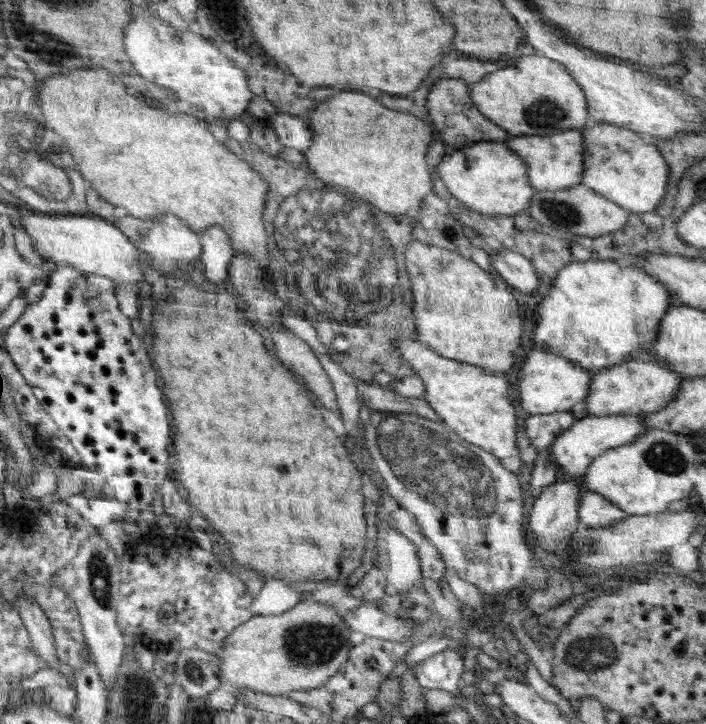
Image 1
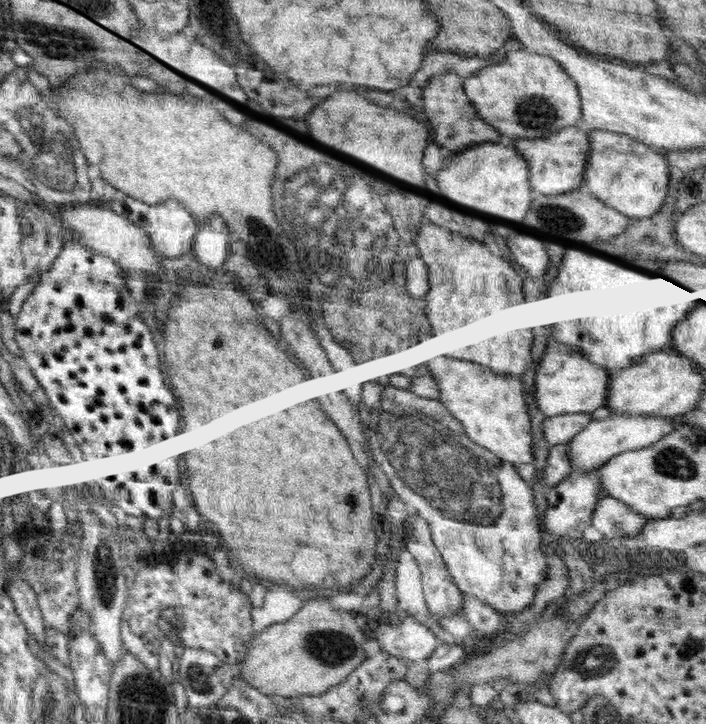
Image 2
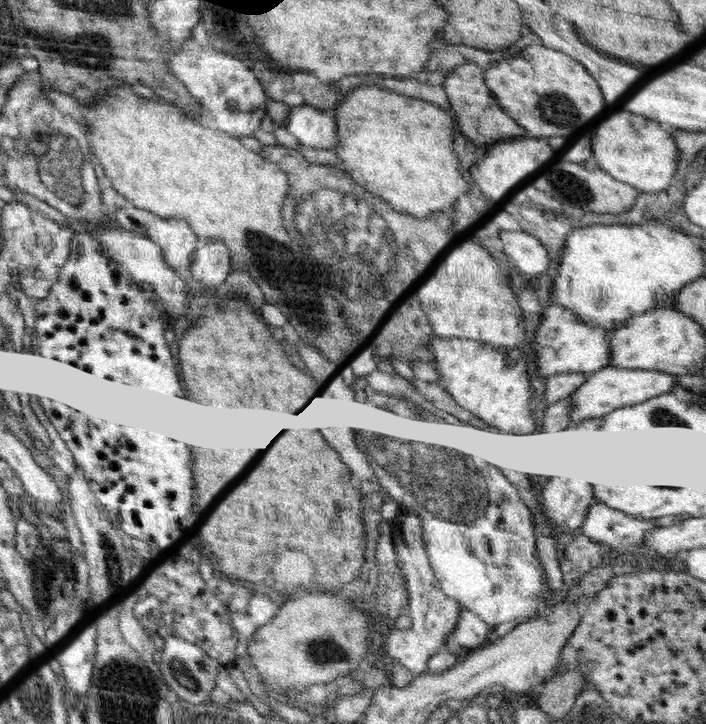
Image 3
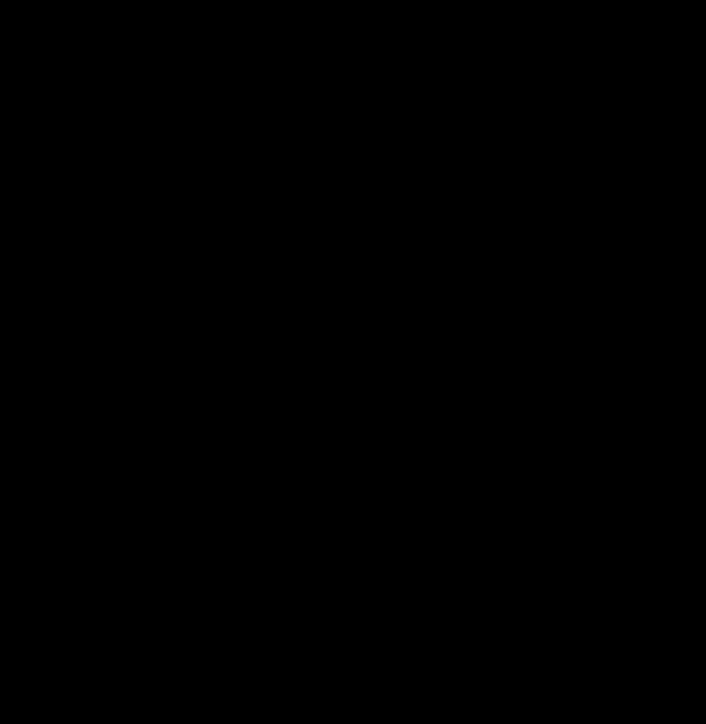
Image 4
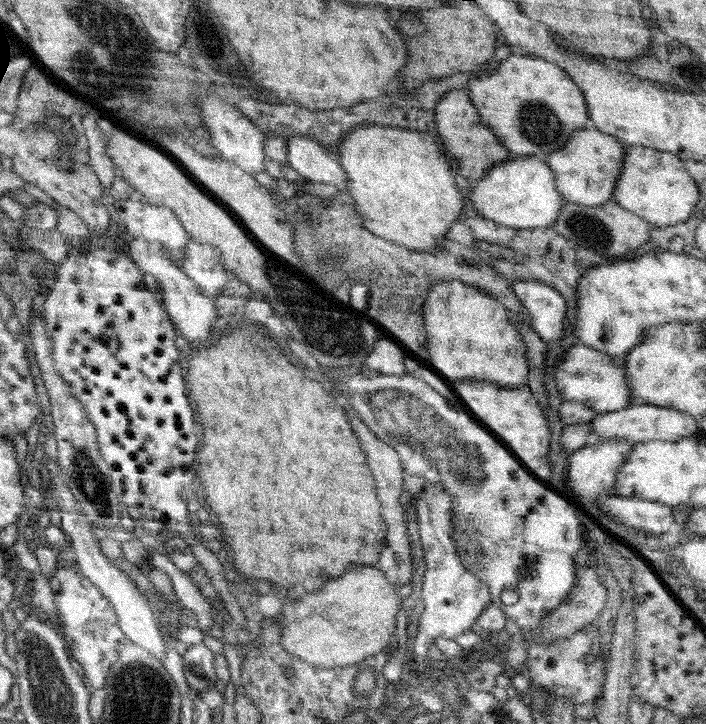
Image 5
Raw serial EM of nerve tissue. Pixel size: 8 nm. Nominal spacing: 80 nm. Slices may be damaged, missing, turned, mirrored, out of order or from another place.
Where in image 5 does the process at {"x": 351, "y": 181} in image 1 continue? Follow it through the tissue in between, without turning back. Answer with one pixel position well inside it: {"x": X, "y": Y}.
{"x": 401, "y": 183}

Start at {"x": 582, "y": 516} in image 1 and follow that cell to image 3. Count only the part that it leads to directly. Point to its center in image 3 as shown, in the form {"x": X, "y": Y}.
{"x": 613, "y": 530}

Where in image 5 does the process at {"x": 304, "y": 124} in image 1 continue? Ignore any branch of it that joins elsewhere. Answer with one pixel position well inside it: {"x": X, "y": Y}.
{"x": 311, "y": 158}

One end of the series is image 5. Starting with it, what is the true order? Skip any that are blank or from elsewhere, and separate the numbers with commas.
5, 3, 2, 1

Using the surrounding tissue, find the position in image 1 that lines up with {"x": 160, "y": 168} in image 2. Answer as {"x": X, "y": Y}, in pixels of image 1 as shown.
{"x": 159, "y": 186}

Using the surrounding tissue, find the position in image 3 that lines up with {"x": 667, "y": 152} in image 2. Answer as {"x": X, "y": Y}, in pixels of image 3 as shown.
{"x": 664, "y": 124}

